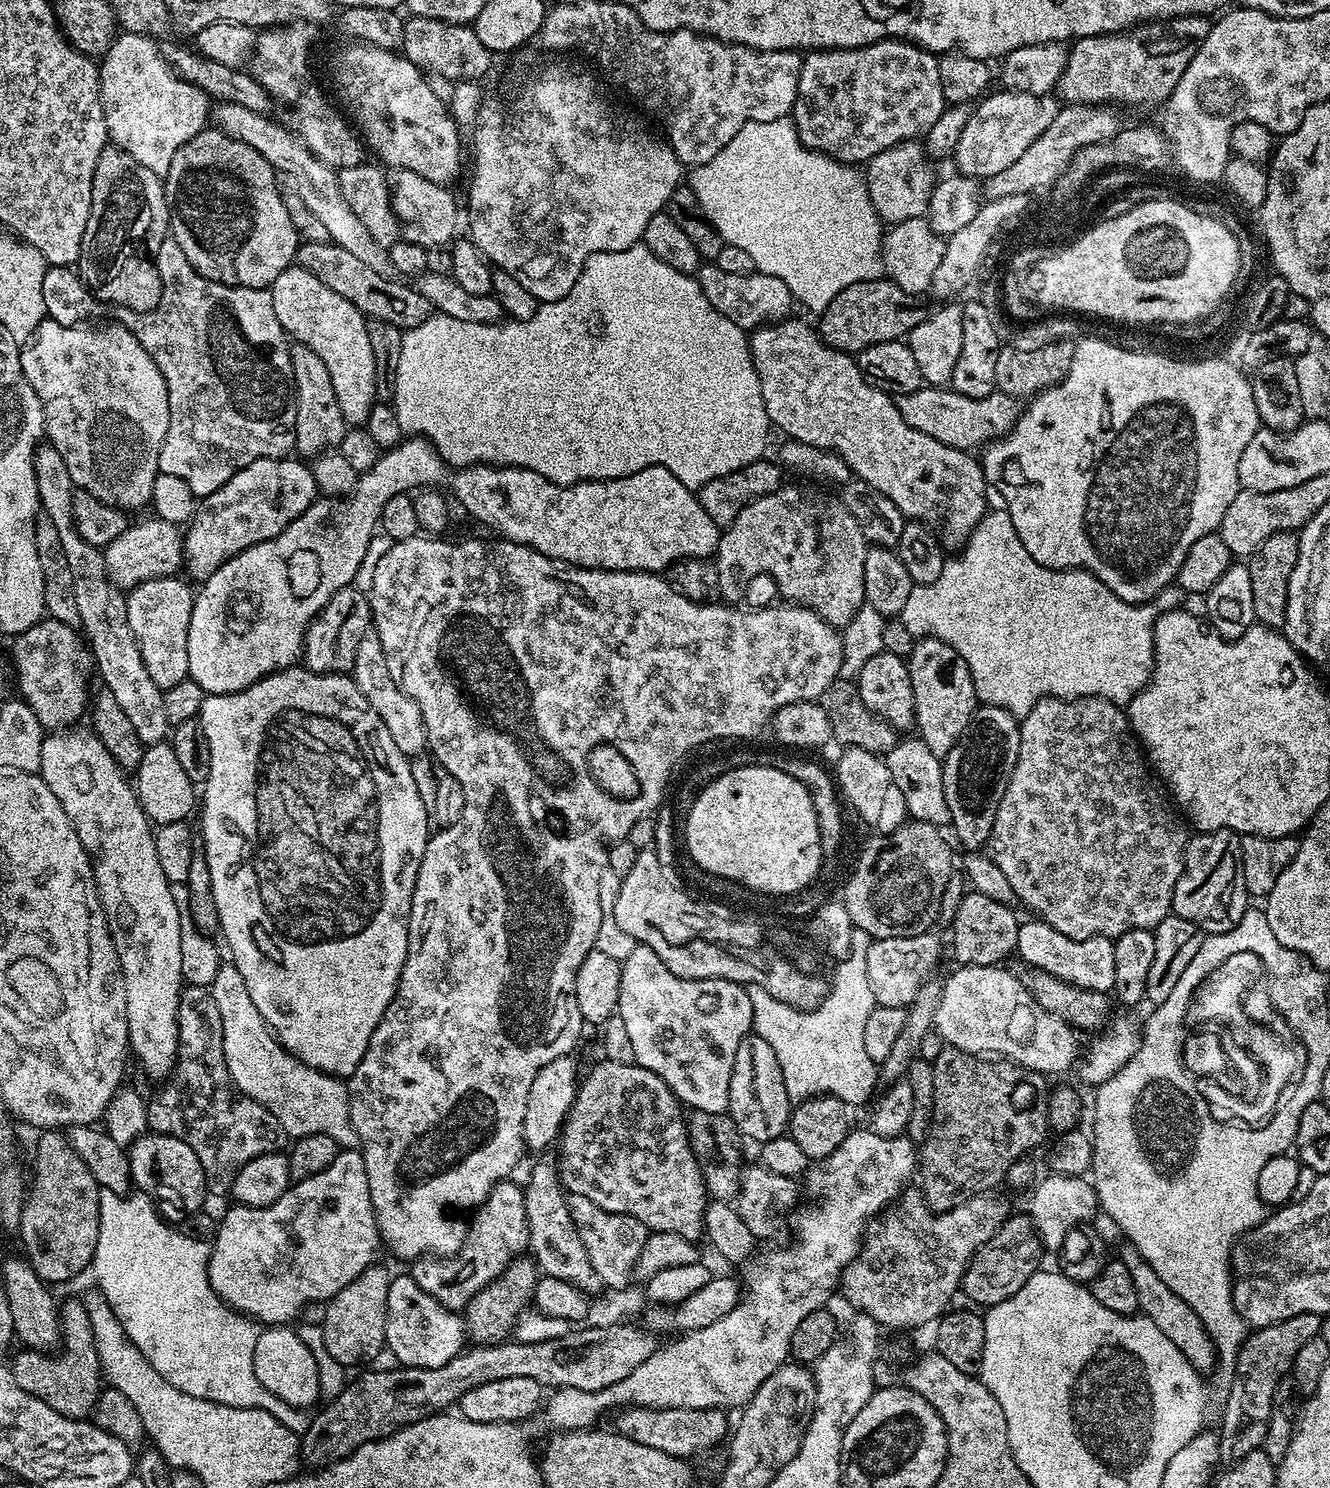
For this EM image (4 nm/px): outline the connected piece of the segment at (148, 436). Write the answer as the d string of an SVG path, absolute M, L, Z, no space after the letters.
M45 318L36 327L36 332L32 337L23 345L20 353L22 370L26 374L30 386L34 386L34 394L38 394L38 398L42 402L47 443L56 448L58 454L62 454L62 462L66 462L66 466L70 470L73 485L79 491L98 498L98 502L106 502L111 508L122 508L125 513L132 514L135 508L147 509L151 505L154 482L156 477L160 475L158 458L162 450L162 442L166 439L166 430L170 426L170 406L168 405L166 382L162 378L162 370L158 370L154 358L150 358L150 354L142 346L142 342L138 342L131 327L124 325L123 328L122 325L116 324L113 328L102 329L101 332L91 332L90 329L84 327L88 326L59 324L57 320Z

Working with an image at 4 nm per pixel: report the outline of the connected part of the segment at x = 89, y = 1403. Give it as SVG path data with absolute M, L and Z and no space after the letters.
M68 1300L59 1305L60 1335L62 1343L55 1354L20 1350L10 1360L14 1374L14 1382L26 1390L26 1394L34 1394L34 1398L42 1398L50 1410L58 1410L58 1414L68 1416L72 1420L91 1417L102 1391L102 1373L98 1350L94 1346L94 1332L90 1326L90 1316L84 1300Z

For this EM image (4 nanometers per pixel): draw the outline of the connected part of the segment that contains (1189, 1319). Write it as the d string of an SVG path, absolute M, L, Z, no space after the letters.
M1128 1242L1128 1244L1122 1245L1118 1258L1124 1263L1134 1282L1134 1290L1138 1294L1140 1303L1139 1311L1143 1315L1149 1316L1154 1322L1154 1326L1158 1326L1158 1330L1162 1330L1162 1334L1166 1334L1166 1338L1170 1338L1170 1342L1174 1342L1174 1346L1178 1346L1180 1353L1196 1367L1197 1372L1204 1374L1207 1373L1207 1368L1217 1367L1218 1357L1212 1336L1200 1321L1198 1313L1184 1300L1183 1295L1177 1289L1175 1292L1172 1289L1175 1287L1169 1281L1161 1278L1159 1271L1153 1268L1145 1257L1141 1256L1135 1243Z

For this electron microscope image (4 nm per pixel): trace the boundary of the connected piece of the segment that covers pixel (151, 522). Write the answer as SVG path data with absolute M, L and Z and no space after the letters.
M149 518L141 524L129 523L128 528L103 549L103 554L112 583L121 590L131 590L147 580L176 576L184 562L184 541L177 525Z

